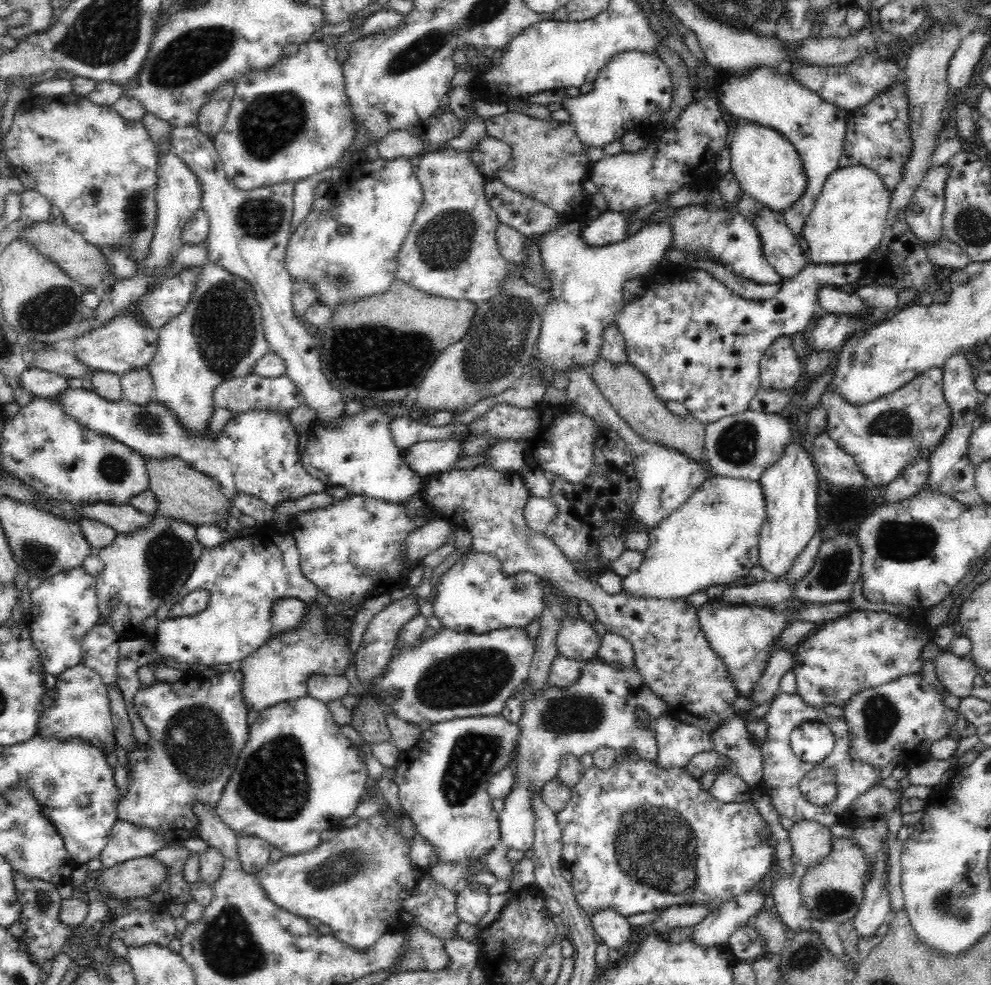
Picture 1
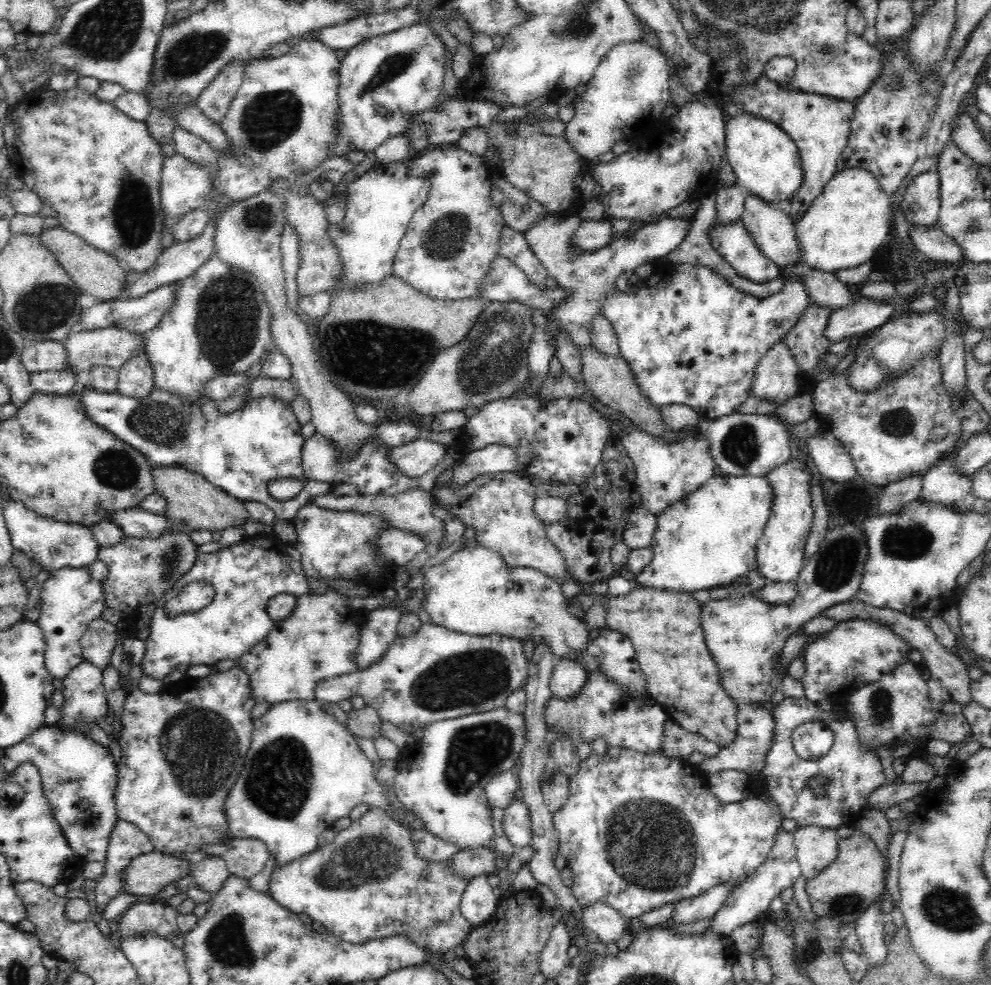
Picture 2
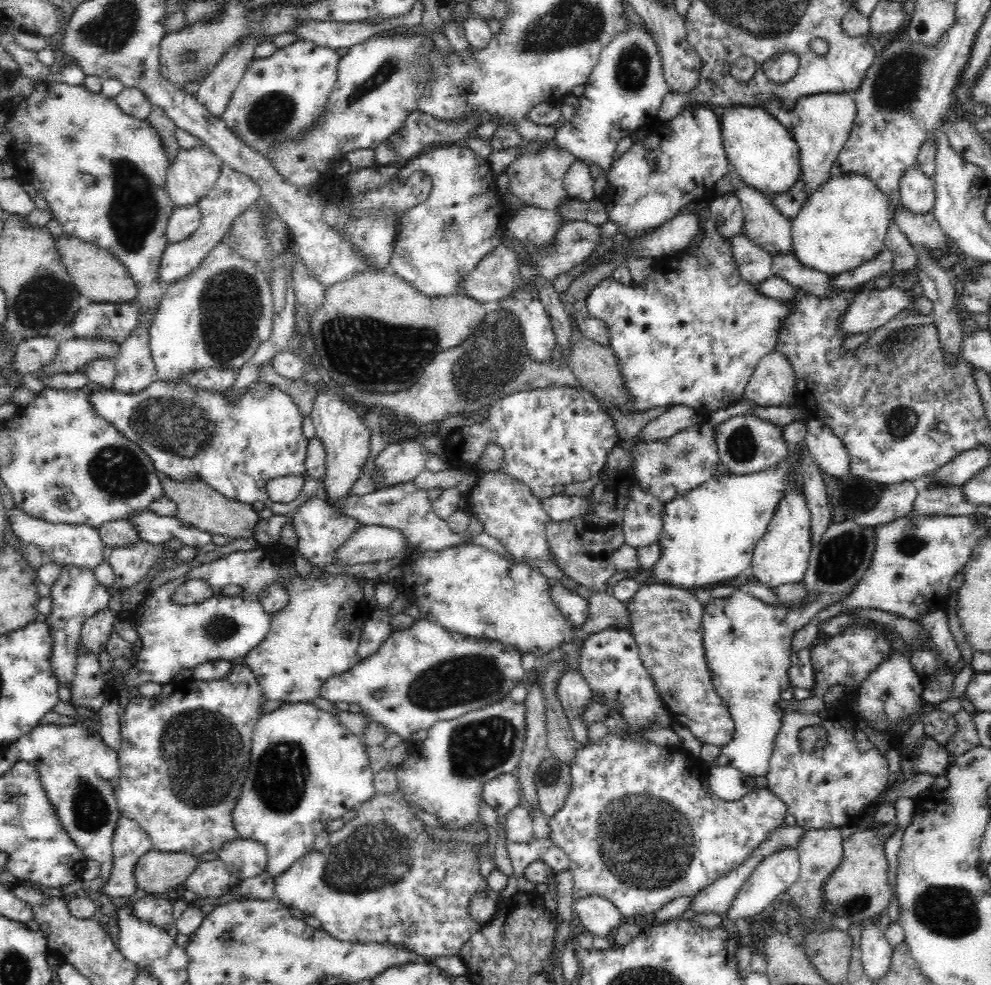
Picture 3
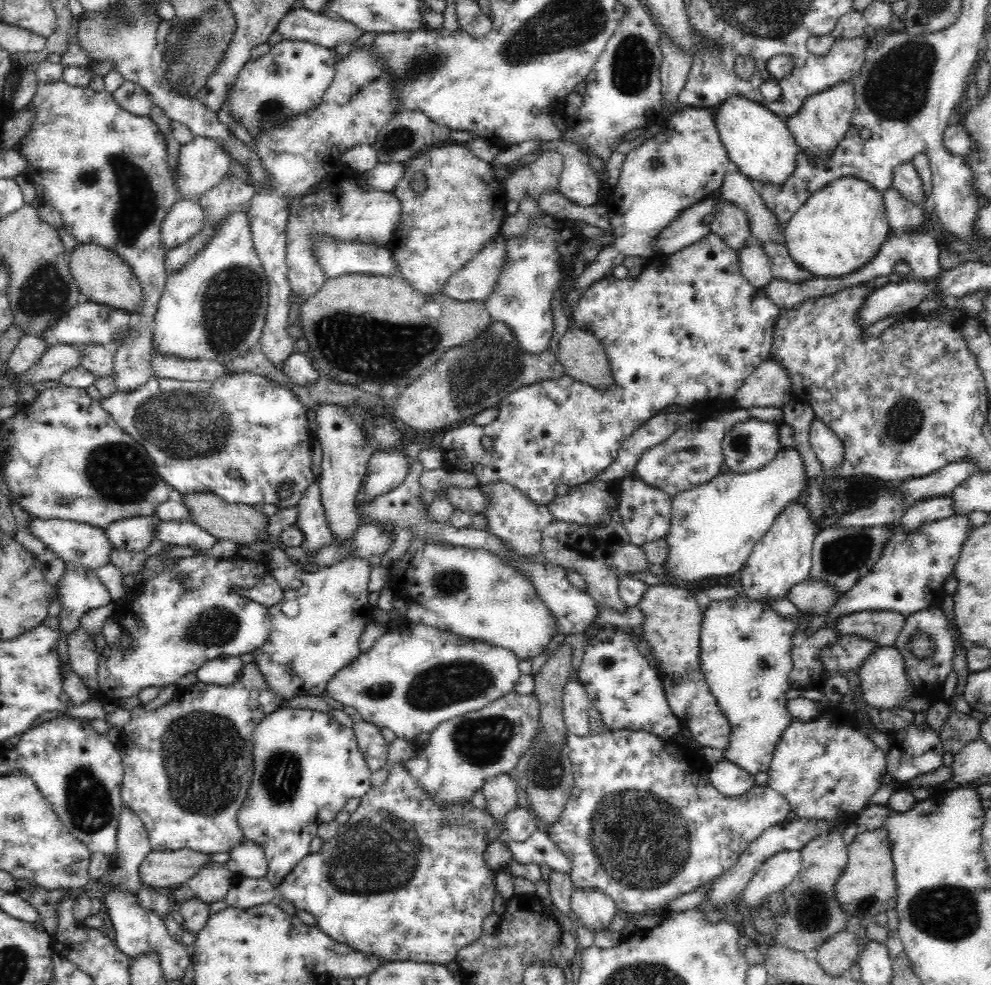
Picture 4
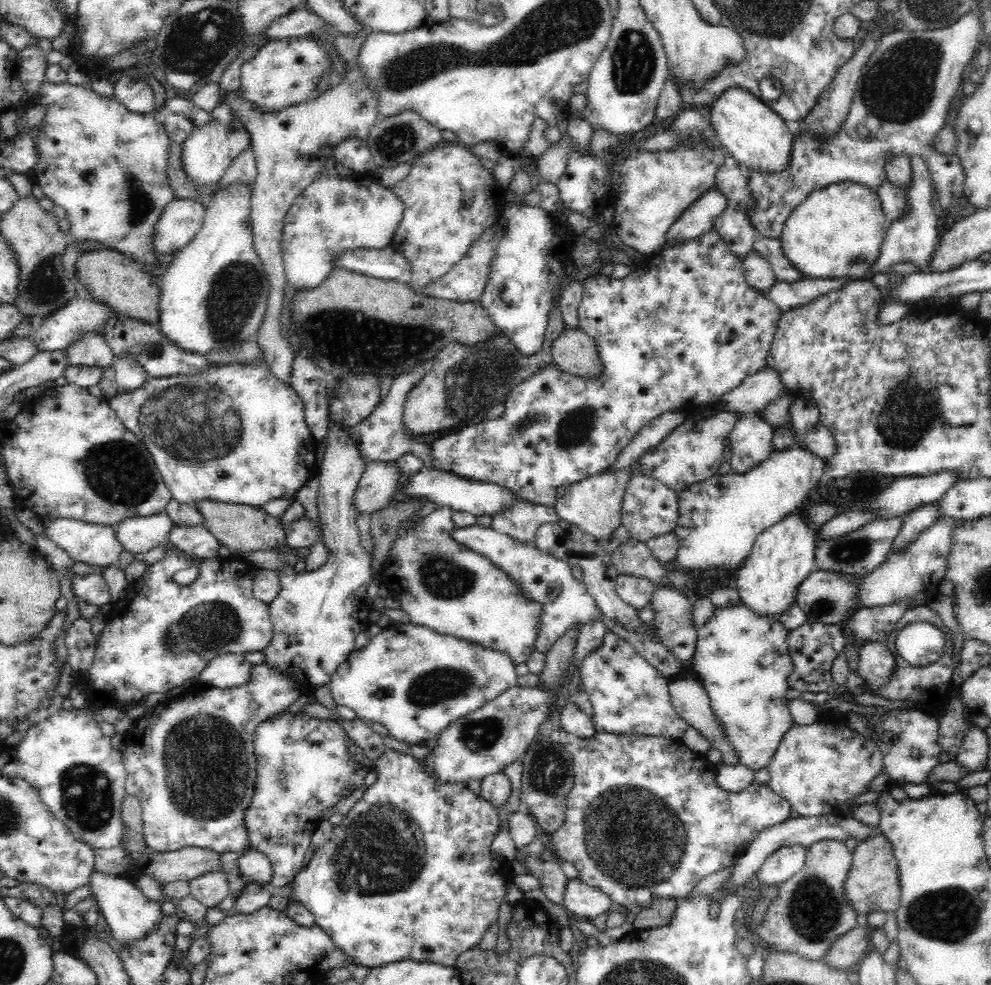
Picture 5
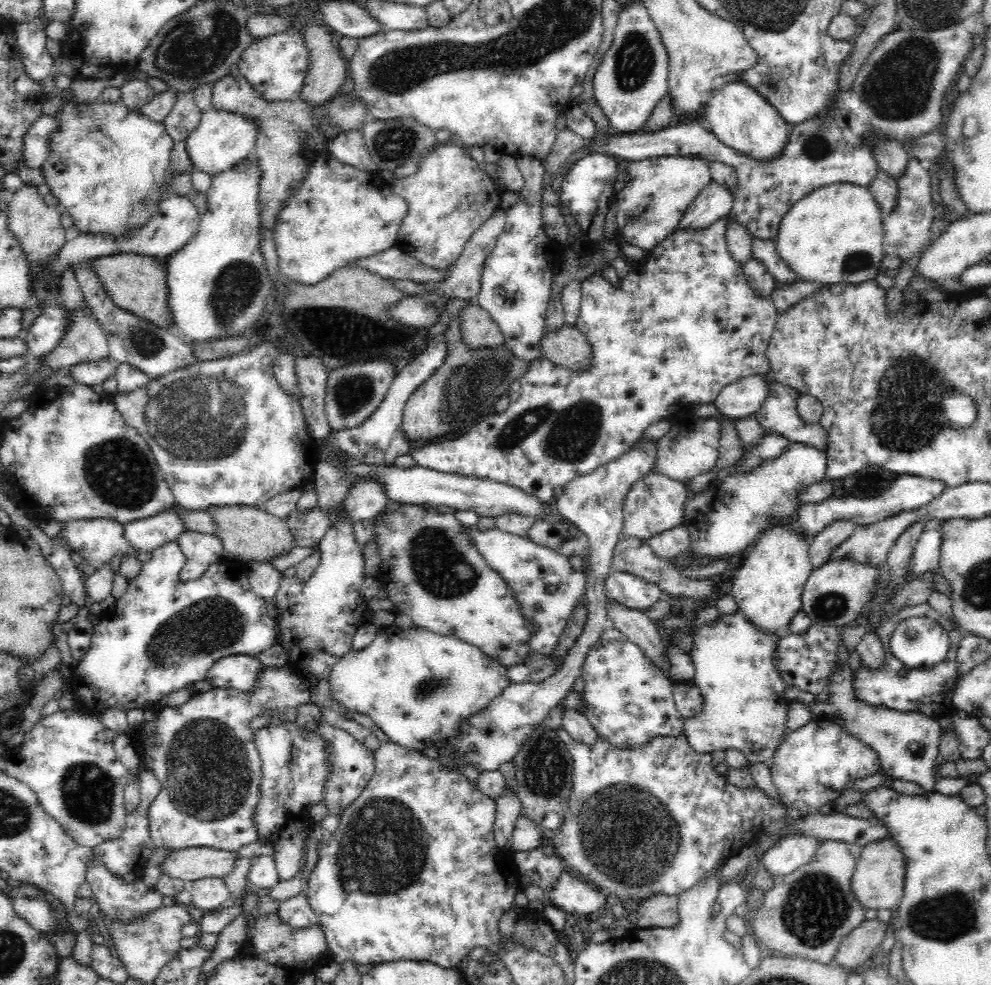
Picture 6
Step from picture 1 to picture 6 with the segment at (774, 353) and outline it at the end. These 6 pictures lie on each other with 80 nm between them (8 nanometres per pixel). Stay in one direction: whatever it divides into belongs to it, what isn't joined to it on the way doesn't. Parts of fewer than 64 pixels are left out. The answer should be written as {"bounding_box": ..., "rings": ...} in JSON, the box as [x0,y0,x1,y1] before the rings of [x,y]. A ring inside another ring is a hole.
{"bounding_box":[713,375,772,419],"rings":[[[752,375],[726,385],[713,404],[722,415],[741,419],[755,413],[768,396],[772,379],[768,375]]]}

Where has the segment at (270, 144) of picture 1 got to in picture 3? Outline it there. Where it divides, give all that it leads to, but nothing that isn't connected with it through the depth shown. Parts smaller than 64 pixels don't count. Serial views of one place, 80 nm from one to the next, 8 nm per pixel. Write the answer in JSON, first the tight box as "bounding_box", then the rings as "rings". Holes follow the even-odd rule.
{"bounding_box":[158,39,341,292],"rings":[[[305,39],[281,48],[269,58],[256,58],[243,72],[242,81],[223,112],[224,122],[246,146],[269,160],[270,154],[281,142],[292,141],[307,133],[321,119],[322,113],[328,108],[329,94],[336,86],[340,60],[341,57],[333,49],[320,47]],[[222,164],[215,185],[206,193],[197,206],[202,213],[202,220],[199,229],[192,233],[192,236],[177,243],[169,243],[160,258],[158,279],[163,287],[163,292],[168,292],[168,287],[173,281],[186,276],[204,260],[204,257],[222,241],[232,219],[240,215],[251,206],[256,198],[261,197],[261,190],[252,176],[246,176],[236,172],[227,165]]]}

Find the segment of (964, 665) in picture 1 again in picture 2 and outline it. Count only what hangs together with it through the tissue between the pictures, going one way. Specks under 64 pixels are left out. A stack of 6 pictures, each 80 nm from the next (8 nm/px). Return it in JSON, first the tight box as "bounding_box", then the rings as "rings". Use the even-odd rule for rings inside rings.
{"bounding_box":[818,599,972,706],"rings":[[[855,599],[826,608],[826,610],[822,610],[818,615],[835,621],[850,620],[852,618],[871,618],[886,626],[891,626],[894,633],[900,635],[900,637],[906,641],[906,644],[910,645],[912,649],[922,653],[925,665],[928,666],[931,672],[931,676],[927,680],[929,698],[940,703],[954,700],[954,702],[958,702],[958,704],[962,704],[962,706],[968,704],[972,699],[972,682],[969,676],[968,665],[960,659],[958,654],[947,652],[947,650],[938,643],[936,636],[932,633],[932,630],[928,628],[927,621],[912,618],[911,616],[892,609],[876,608],[875,606],[870,606],[869,604],[856,601]]]}

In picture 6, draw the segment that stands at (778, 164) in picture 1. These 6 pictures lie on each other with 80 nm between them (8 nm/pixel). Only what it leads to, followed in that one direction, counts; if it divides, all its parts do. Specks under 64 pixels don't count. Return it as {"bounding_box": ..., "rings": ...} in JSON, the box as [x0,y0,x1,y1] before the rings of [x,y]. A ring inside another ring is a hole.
{"bounding_box":[705,81,790,162],"rings":[[[741,81],[728,82],[720,90],[714,90],[712,100],[705,104],[705,115],[713,133],[720,142],[735,152],[753,160],[772,162],[780,158],[789,139],[790,125],[771,104],[760,96],[754,88]]]}

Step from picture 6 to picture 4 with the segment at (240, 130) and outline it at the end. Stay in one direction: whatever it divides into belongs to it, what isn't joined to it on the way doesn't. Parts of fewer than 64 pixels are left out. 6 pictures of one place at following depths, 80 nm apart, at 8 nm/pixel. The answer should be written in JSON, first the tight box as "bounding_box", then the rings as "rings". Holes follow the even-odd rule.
{"bounding_box":[172,137,230,200],"rings":[[[194,137],[191,143],[181,145],[176,172],[172,176],[172,183],[176,187],[178,199],[198,200],[207,190],[214,188],[222,176],[229,171],[230,158],[216,139]]]}

